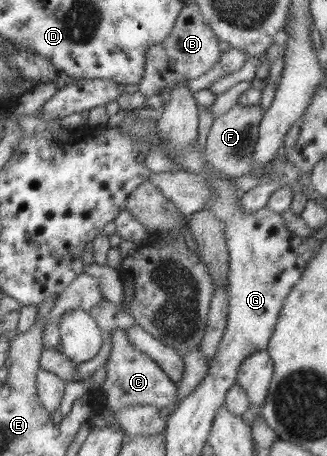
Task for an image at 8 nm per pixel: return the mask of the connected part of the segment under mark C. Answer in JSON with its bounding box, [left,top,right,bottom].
[88,329,178,416]

